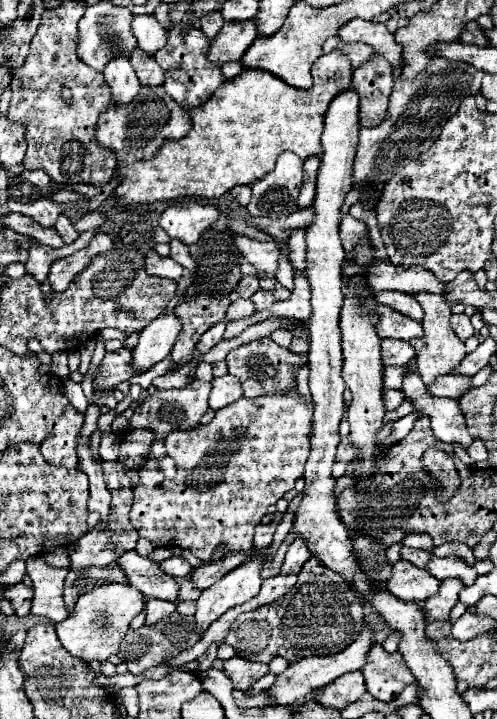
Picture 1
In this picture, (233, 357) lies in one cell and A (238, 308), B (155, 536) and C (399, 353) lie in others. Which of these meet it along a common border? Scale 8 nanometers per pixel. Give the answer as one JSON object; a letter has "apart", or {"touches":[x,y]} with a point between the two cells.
{"A":"apart","B":{"touches":[269,393]},"C":"apart"}

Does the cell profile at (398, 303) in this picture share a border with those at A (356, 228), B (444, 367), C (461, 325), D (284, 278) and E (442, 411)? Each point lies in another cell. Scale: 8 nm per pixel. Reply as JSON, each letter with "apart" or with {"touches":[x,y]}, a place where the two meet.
{"A":"apart","B":{"touches":[421,307]},"C":"apart","D":"apart","E":"apart"}

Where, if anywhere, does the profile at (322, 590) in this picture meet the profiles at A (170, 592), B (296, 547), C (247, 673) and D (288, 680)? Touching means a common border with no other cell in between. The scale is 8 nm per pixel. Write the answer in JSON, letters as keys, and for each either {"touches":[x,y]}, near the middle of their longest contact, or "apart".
{"A":"apart","B":{"touches":[303,564]},"C":{"touches":[251,659]},"D":{"touches":[331,654]}}

